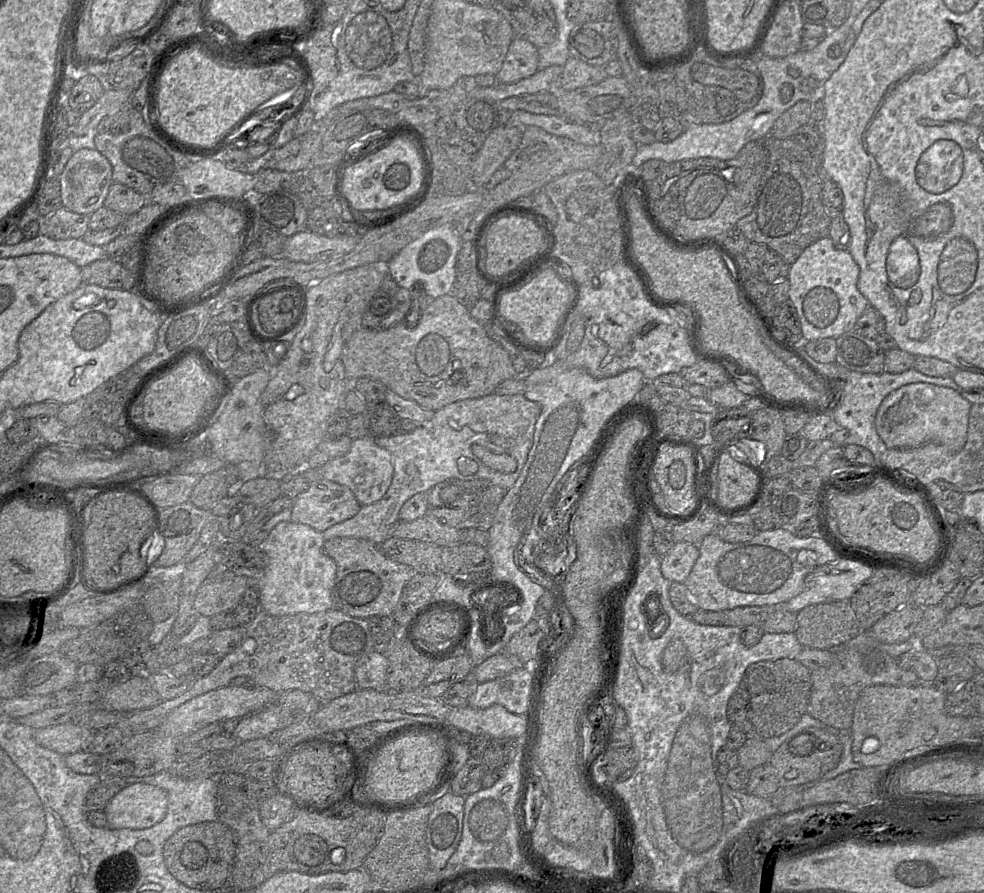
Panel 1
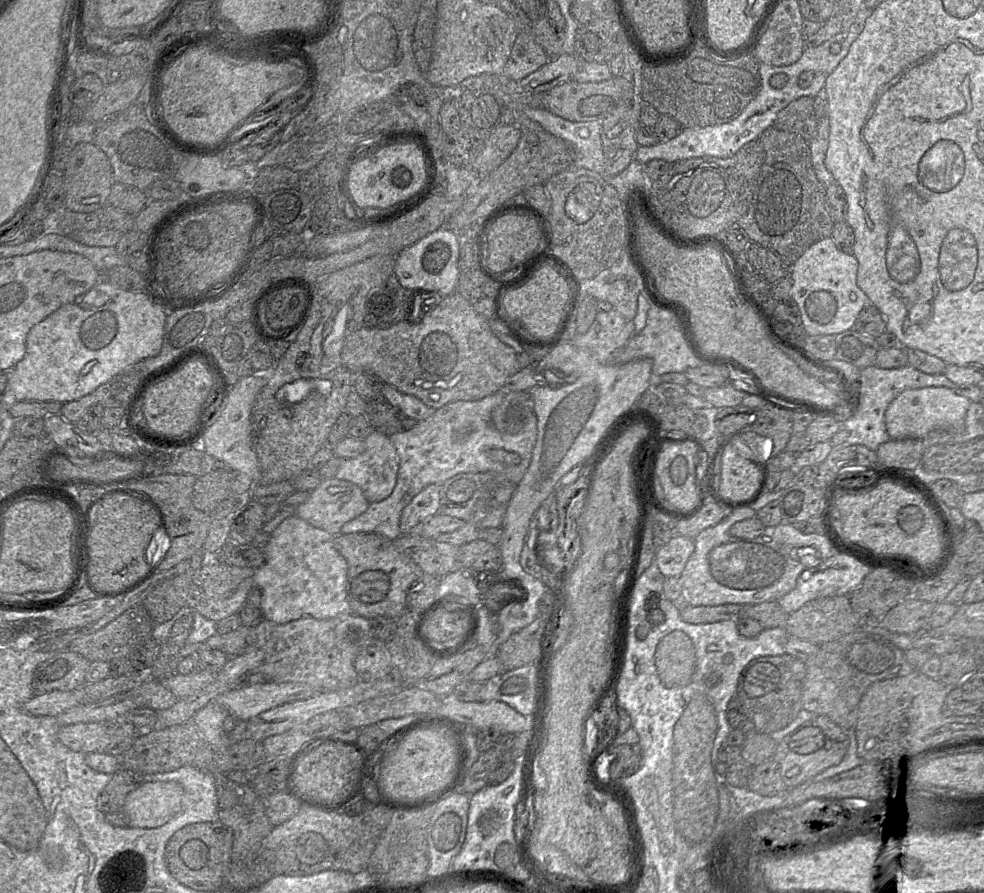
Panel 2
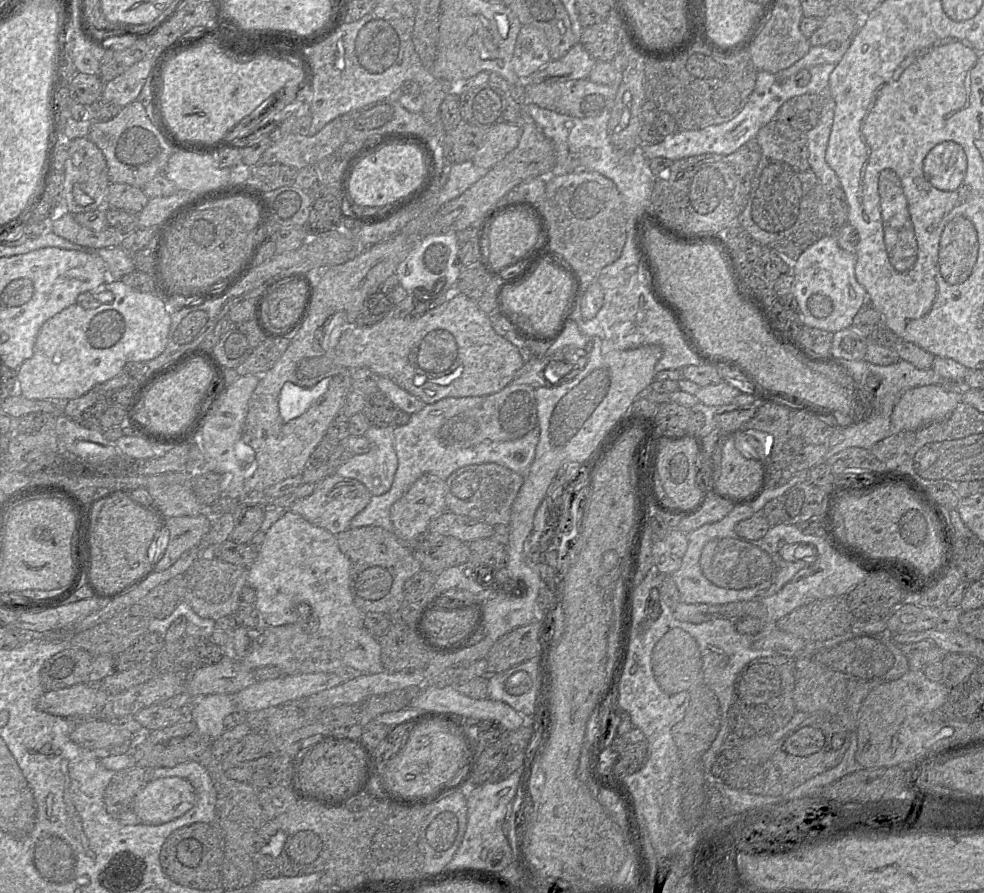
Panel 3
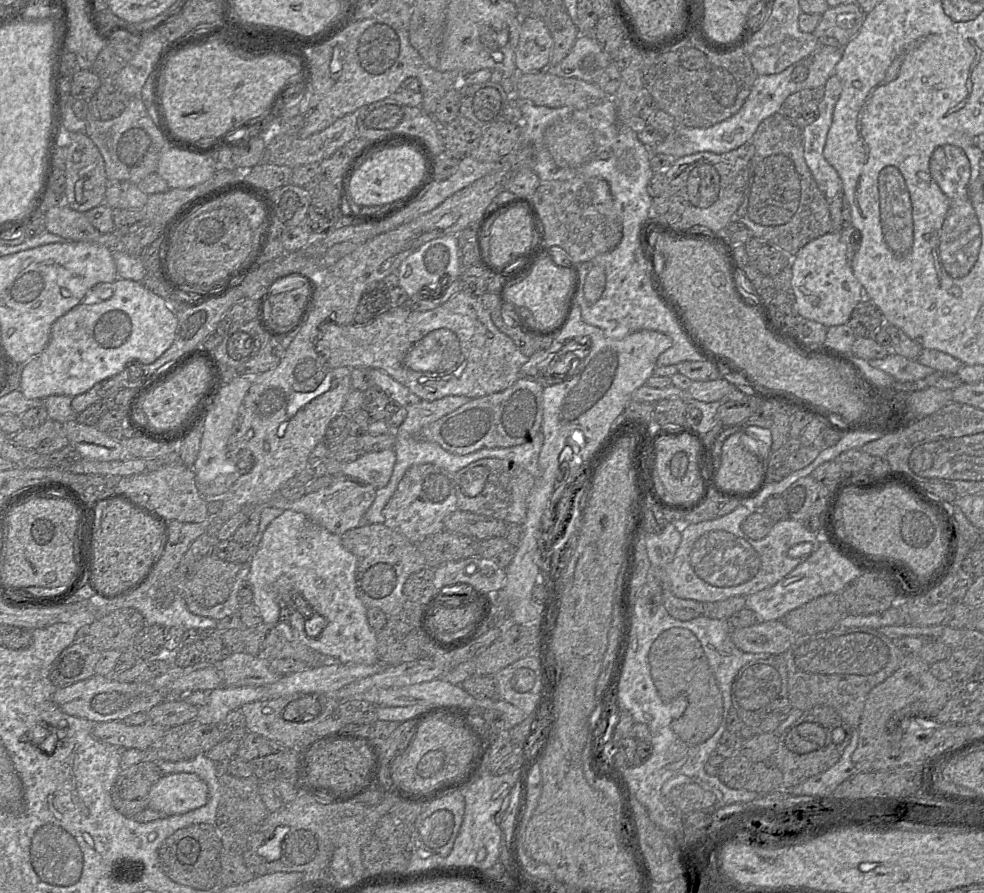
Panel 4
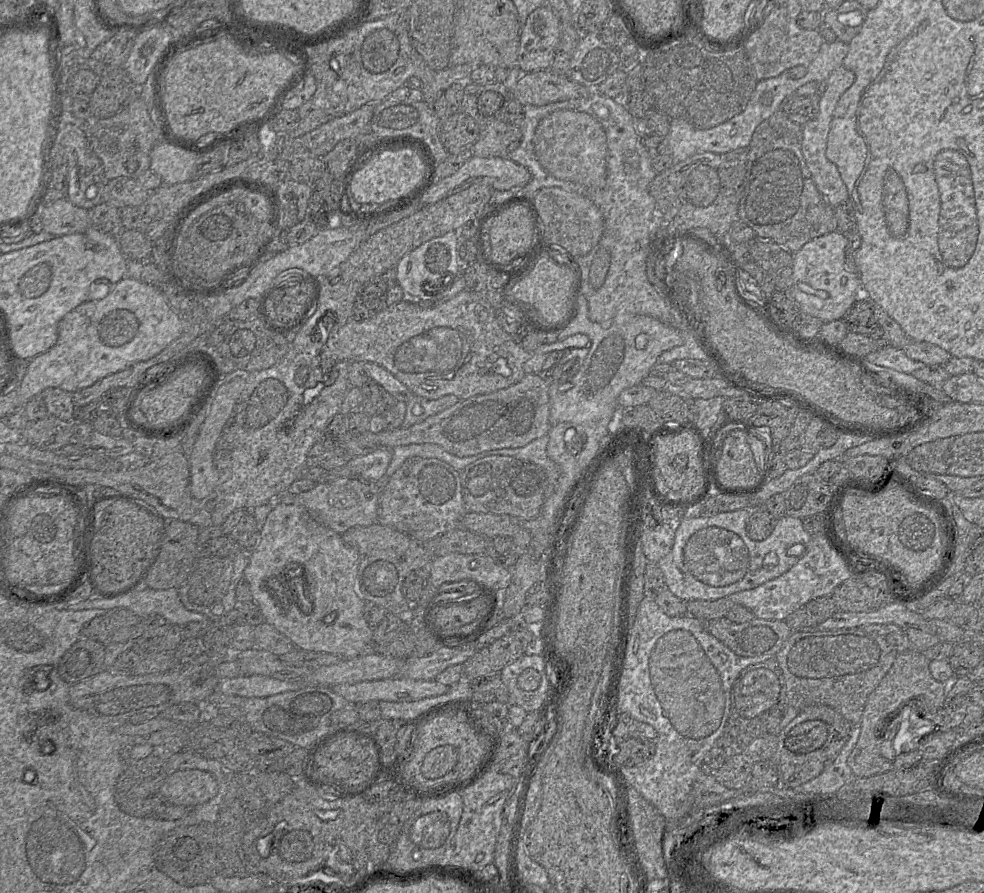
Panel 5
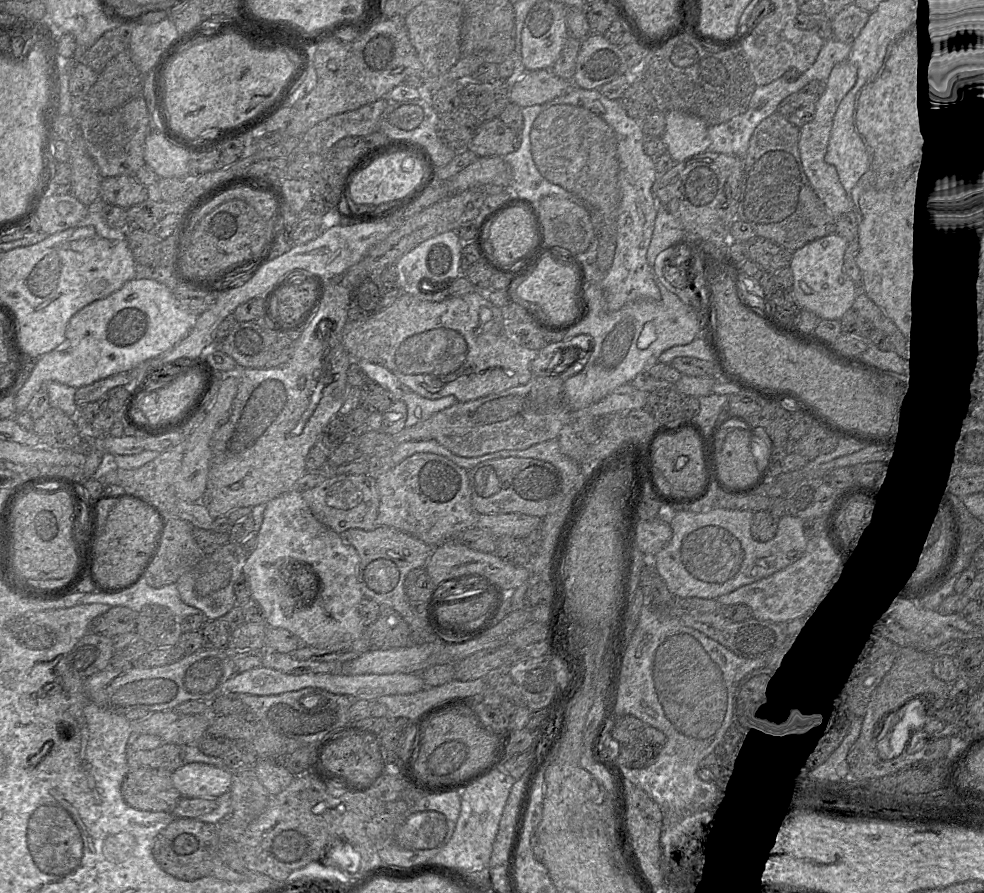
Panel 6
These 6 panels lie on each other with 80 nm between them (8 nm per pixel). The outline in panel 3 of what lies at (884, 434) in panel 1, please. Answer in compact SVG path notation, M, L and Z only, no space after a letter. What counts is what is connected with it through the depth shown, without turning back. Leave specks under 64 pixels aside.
M925 385L905 391L891 413L891 433L913 431L942 421L962 402L961 395L940 385Z

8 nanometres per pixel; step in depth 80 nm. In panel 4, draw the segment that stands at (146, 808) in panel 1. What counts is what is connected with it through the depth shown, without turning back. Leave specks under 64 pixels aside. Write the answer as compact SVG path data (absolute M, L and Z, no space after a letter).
M166 774L151 787L148 808L172 816L202 807L208 799L208 786L196 774Z

